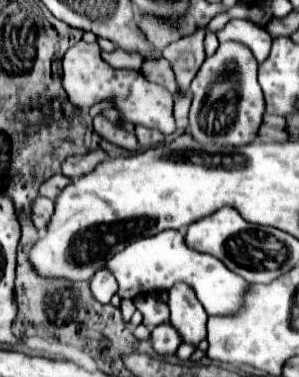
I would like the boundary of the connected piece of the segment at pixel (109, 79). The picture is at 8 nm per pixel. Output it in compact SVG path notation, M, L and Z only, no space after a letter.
M79 40L71 46L63 56L63 88L69 96L69 102L75 108L91 108L99 102L111 102L115 110L123 116L125 122L141 124L145 128L153 128L163 132L165 136L175 132L175 118L173 118L173 94L159 84L149 82L141 70L117 70L111 68L101 58L99 44L87 44Z

